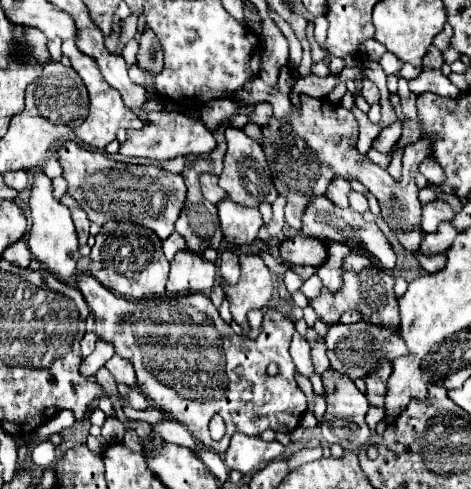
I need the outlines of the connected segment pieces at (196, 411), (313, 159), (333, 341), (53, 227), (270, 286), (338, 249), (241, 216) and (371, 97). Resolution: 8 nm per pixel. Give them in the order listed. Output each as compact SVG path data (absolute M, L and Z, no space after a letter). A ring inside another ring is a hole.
M82 275L78 287L96 319L96 335L102 341L112 343L114 351L120 357L132 361L138 379L138 389L154 403L154 407L160 407L160 411L164 411L166 415L174 415L178 423L188 427L188 431L200 443L204 443L218 455L224 455L224 451L228 449L228 441L236 431L246 435L260 435L266 429L290 433L300 423L308 403L296 383L296 367L290 357L290 341L296 327L276 309L268 309L264 313L262 331L256 339L250 339L246 335L232 333L232 327L220 317L210 297L202 293L190 293L184 297L160 297L148 301L128 301L100 285L100 281L96 281L92 275ZM214 415L220 415L226 423L226 435L220 441L212 441L208 433L208 421Z
M300 95L302 101L302 115L296 111L288 123L280 123L278 119L270 119L268 127L262 129L260 145L268 157L268 165L274 177L274 185L280 195L286 195L286 223L292 229L300 229L300 217L306 207L306 199L310 195L326 193L328 185L334 177L354 177L364 183L372 195L380 201L382 217L386 219L392 231L410 231L420 227L420 201L418 201L418 187L416 187L416 171L418 165L432 155L432 139L422 137L416 143L406 145L404 153L404 175L400 181L392 178L386 170L372 163L368 155L356 151L358 139L358 121L356 117L342 109L336 103L320 103L320 99L312 99Z
M358 321L352 325L342 325L342 323L332 325L324 341L328 349L330 367L336 369L338 373L348 375L350 379L356 379L356 377L364 379L370 373L374 373L380 357L392 363L396 357L402 357L408 353L408 347L404 345L398 329L384 329L382 325L368 325L368 321Z
M36 173L36 179L32 183L30 211L32 211L30 213L32 229L28 235L28 247L34 255L34 259L38 259L44 265L44 269L48 269L60 281L70 281L76 275L76 261L80 259L78 235L76 235L68 209L52 197L52 181L44 173Z
M240 255L242 265L242 277L234 287L226 287L222 281L224 293L230 297L230 309L236 323L242 325L242 329L248 329L246 313L250 309L262 309L274 291L274 275L266 267L260 255Z
M328 241L328 249L330 249L328 259L326 259L324 265L318 267L318 275L324 283L324 287L328 291L336 293L336 291L342 289L342 283L344 283L344 277L342 277L344 257L348 257L348 253L352 253L352 249L344 243L330 243L330 241Z
M228 197L220 201L218 217L224 239L238 247L254 243L258 237L258 229L262 227L262 215L258 209L244 209L242 205L232 205Z
M364 77L362 79L362 95L364 95L364 99L372 105L372 103L376 103L376 101L380 101L380 93L378 93L378 87L368 79L368 77Z

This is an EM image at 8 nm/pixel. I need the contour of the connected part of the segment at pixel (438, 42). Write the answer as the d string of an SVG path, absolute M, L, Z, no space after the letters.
M446 23L444 29L434 37L434 47L438 47L440 51L448 49L448 45L450 45L450 37L452 37L452 27Z

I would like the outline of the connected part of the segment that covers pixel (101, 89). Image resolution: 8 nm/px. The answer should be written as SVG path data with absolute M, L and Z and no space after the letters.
M90 83L90 113L86 121L74 129L78 141L92 149L104 149L116 139L116 131L122 129L142 129L144 121L138 119L122 101L120 93L106 83Z

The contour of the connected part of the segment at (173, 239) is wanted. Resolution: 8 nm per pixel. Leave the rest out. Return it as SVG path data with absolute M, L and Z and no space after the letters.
M172 233L168 239L162 241L162 249L164 249L164 255L166 255L168 261L170 261L180 249L184 249L184 247L186 247L186 243L184 243L184 239L182 239L178 233Z

